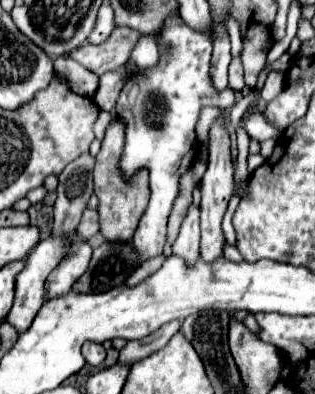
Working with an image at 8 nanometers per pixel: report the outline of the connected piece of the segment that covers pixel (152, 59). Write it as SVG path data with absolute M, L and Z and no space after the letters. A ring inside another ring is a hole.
M141 36L131 58L141 66L141 68L153 68L159 62L159 54L157 54L157 46L153 42L151 36Z

